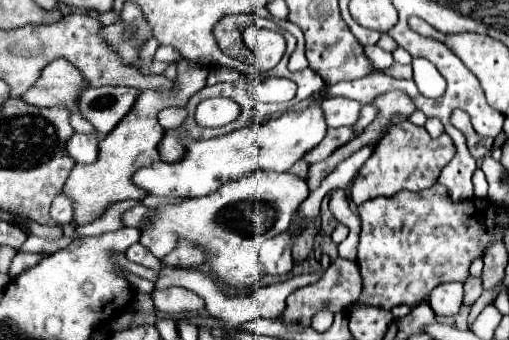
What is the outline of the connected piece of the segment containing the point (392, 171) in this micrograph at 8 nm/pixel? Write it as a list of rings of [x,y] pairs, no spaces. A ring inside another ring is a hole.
[[[405,121],[401,123],[399,131],[387,131],[385,137],[377,143],[373,157],[361,167],[358,177],[352,182],[351,200],[361,205],[373,197],[389,197],[403,189],[423,191],[437,181],[439,171],[451,161],[451,157],[455,157],[455,145],[447,133],[433,139],[425,127],[417,127],[411,121]]]

